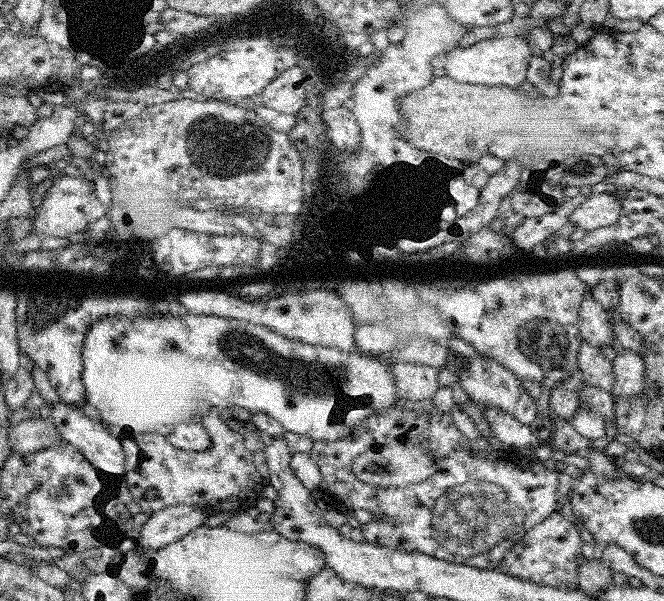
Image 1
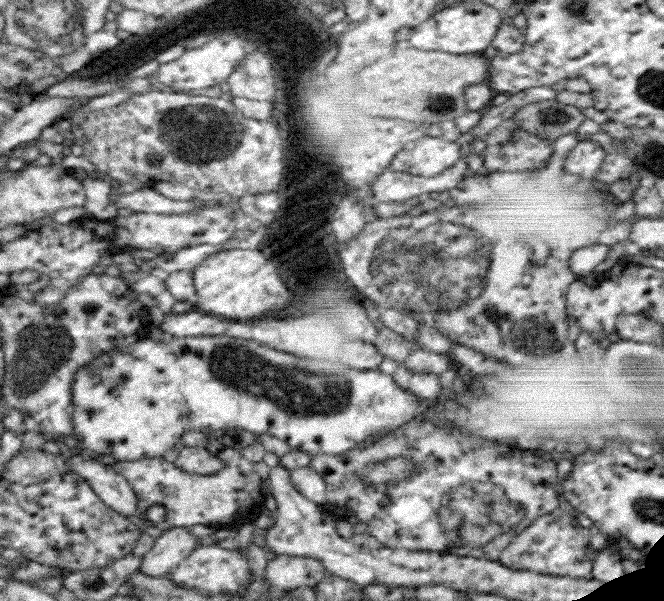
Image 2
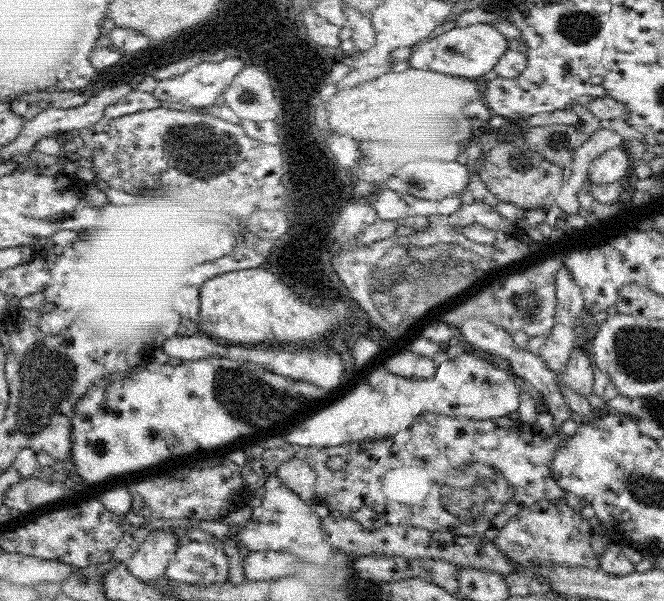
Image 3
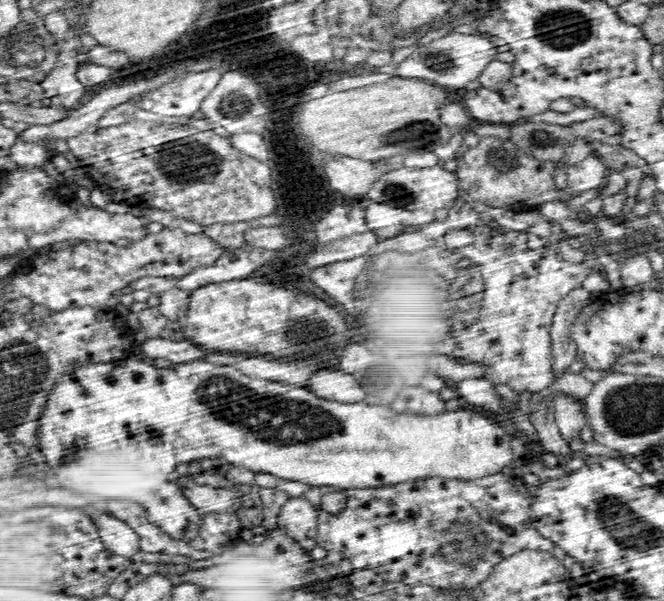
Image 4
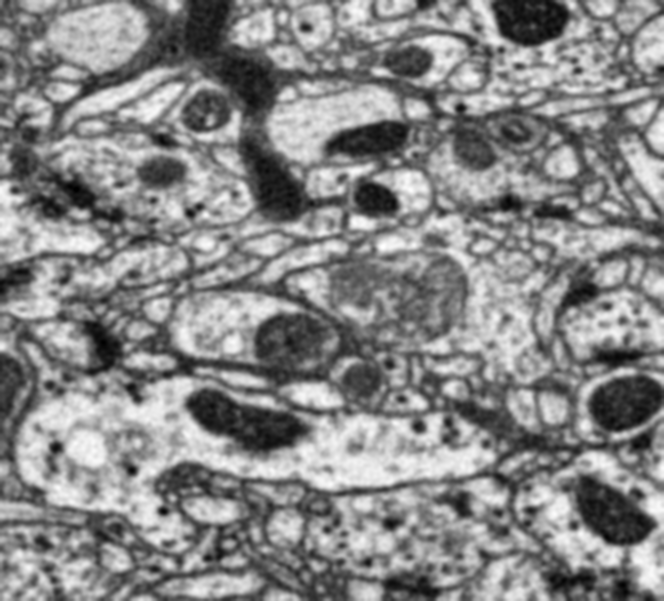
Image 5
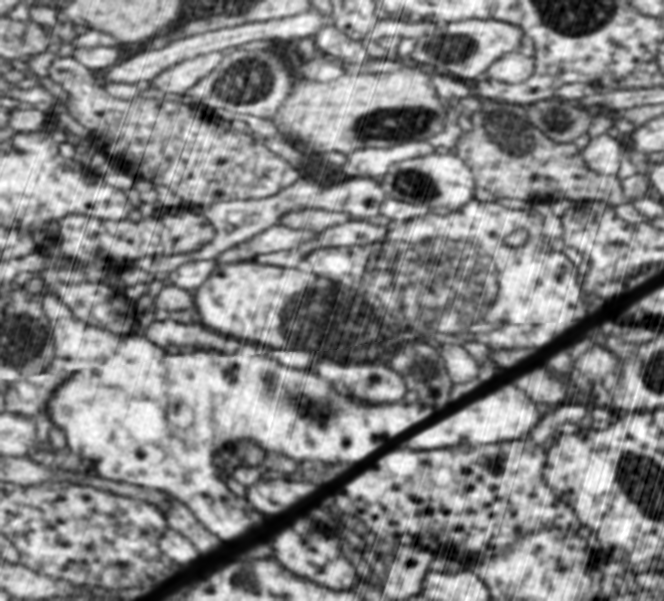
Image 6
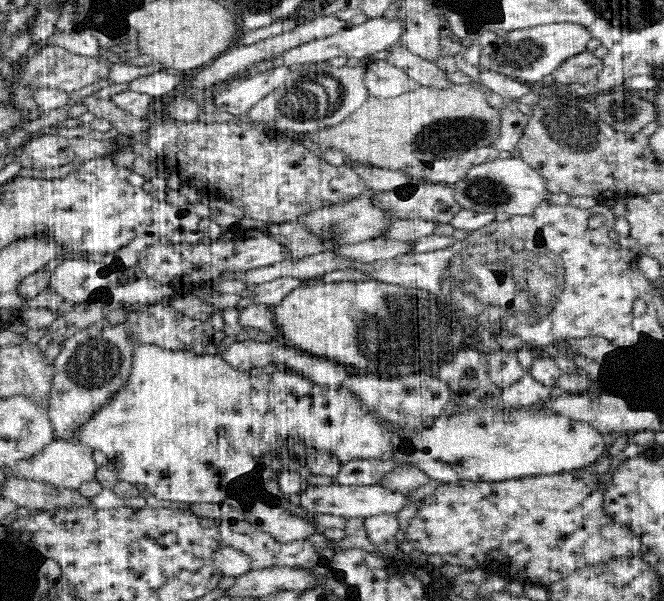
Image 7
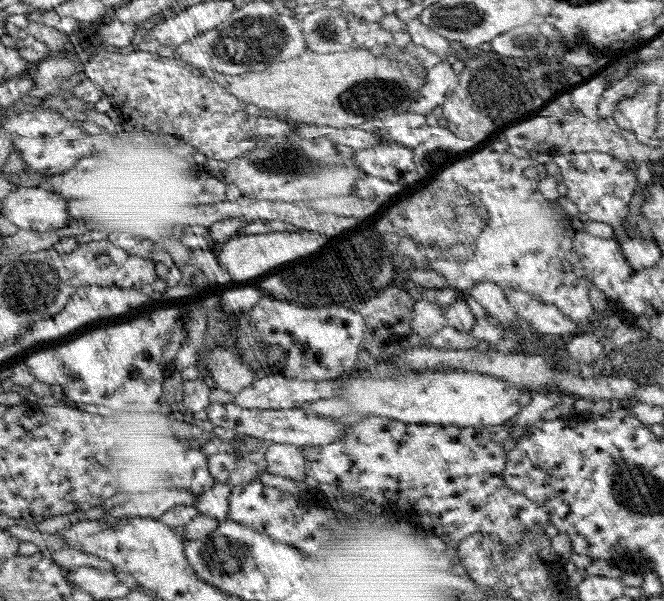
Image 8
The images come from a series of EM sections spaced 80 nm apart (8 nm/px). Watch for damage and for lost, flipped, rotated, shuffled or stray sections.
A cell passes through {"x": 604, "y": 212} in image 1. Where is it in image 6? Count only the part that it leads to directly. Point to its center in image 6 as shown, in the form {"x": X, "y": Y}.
{"x": 602, "y": 156}

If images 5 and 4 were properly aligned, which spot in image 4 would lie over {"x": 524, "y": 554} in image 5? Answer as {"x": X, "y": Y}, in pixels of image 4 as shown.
{"x": 536, "y": 559}

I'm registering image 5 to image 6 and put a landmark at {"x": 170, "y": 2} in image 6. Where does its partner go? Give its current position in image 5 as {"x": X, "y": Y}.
{"x": 132, "y": 35}

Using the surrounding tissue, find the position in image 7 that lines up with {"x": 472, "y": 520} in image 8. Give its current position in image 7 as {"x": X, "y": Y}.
{"x": 572, "y": 566}

